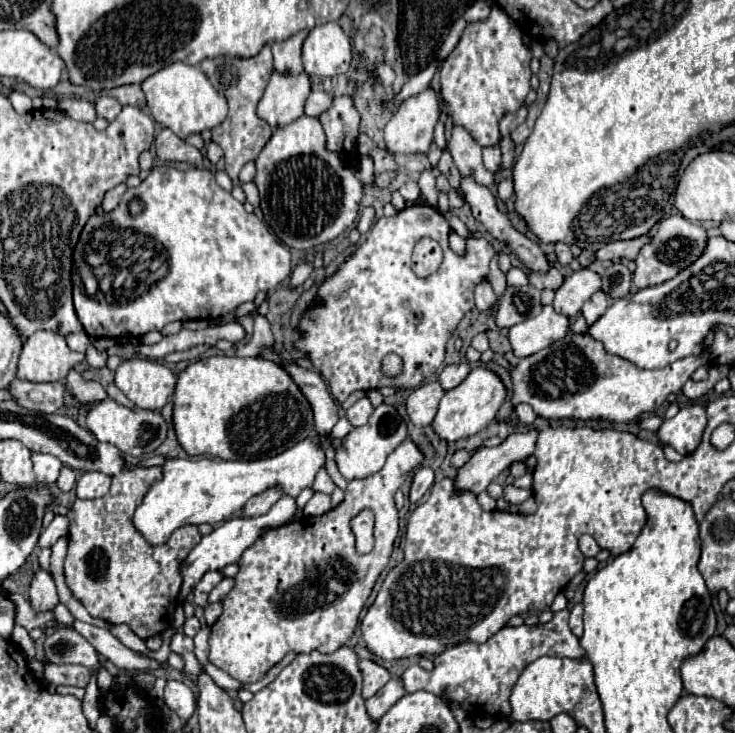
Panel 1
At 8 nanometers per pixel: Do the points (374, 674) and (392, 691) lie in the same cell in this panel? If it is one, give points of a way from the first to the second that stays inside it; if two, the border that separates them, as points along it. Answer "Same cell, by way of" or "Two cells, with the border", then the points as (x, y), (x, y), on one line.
Two cells, with the border (365, 700), (368, 700), (370, 697), (373, 697), (380, 689), (382, 689), (384, 685), (386, 685), (388, 681), (390, 681), (391, 678)

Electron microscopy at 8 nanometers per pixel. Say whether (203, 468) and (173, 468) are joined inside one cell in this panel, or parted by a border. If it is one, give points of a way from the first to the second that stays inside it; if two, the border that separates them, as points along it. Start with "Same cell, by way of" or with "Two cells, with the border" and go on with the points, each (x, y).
Same cell, by way of (187, 465)

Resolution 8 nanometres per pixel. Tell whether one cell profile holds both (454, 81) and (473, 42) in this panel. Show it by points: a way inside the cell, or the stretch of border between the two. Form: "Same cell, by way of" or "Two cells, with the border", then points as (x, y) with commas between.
Same cell, by way of (453, 81), (463, 59)

